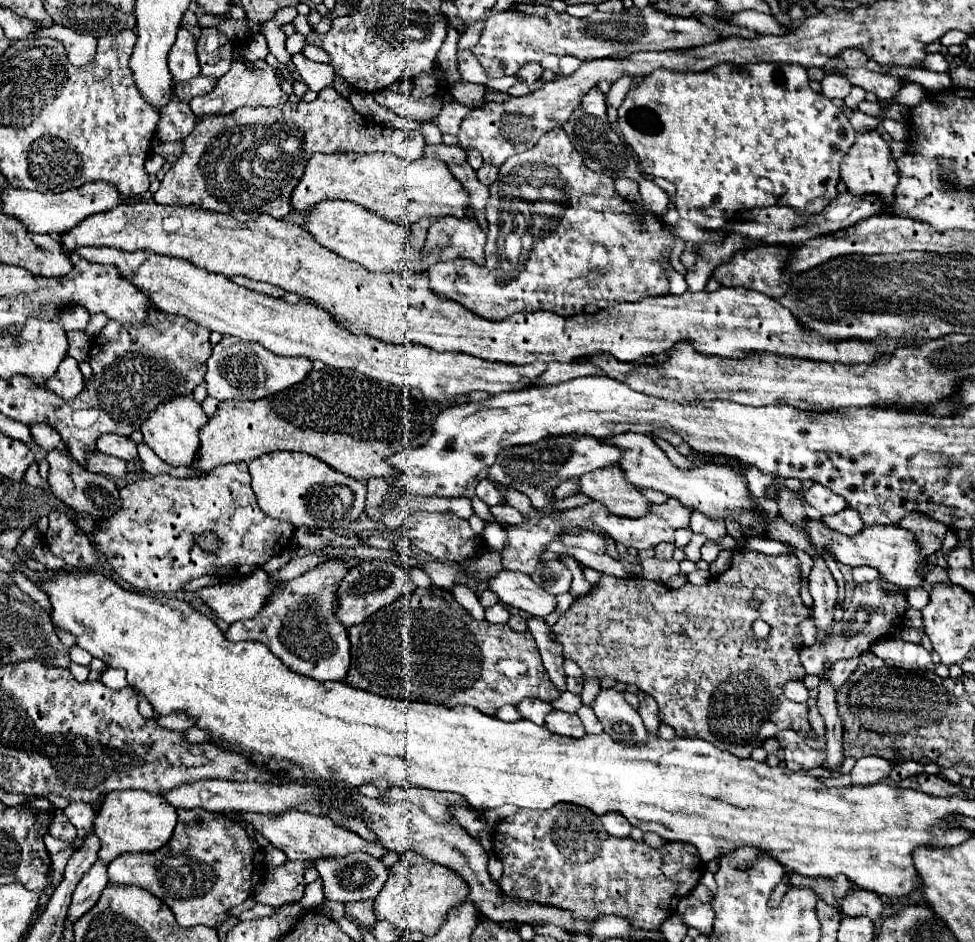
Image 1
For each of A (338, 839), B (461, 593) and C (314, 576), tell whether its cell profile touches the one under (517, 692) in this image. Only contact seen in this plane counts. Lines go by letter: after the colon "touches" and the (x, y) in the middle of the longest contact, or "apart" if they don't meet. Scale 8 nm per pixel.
A: apart
B: touches (464, 608)
C: touches (350, 653)

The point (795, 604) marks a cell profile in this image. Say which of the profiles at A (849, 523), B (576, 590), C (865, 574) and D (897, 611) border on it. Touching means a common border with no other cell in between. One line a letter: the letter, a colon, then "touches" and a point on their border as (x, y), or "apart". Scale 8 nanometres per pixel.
A: apart
B: touches (584, 594)
C: apart
D: touches (800, 660)

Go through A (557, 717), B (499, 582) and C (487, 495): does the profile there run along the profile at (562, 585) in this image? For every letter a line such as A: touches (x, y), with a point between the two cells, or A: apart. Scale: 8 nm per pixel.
A: apart
B: touches (541, 587)
C: apart

